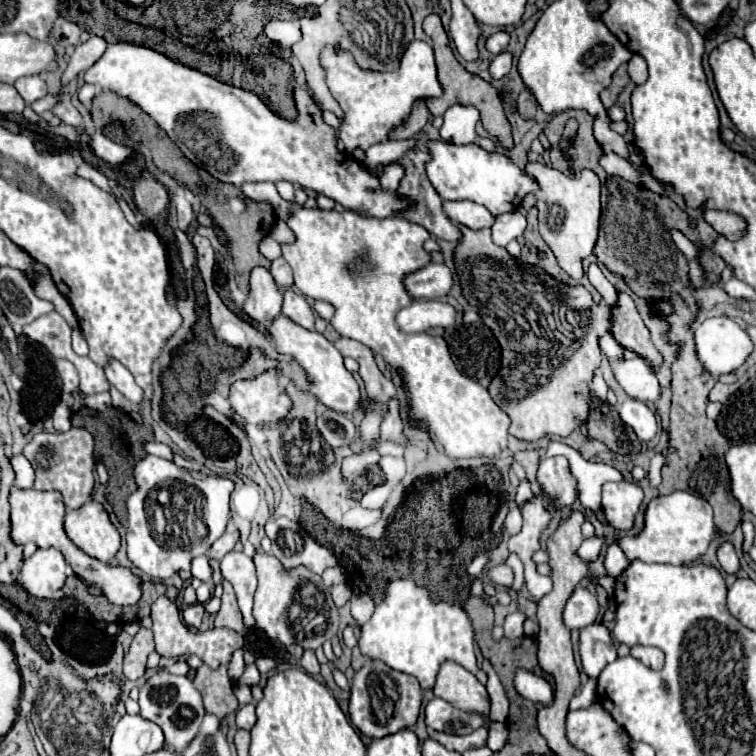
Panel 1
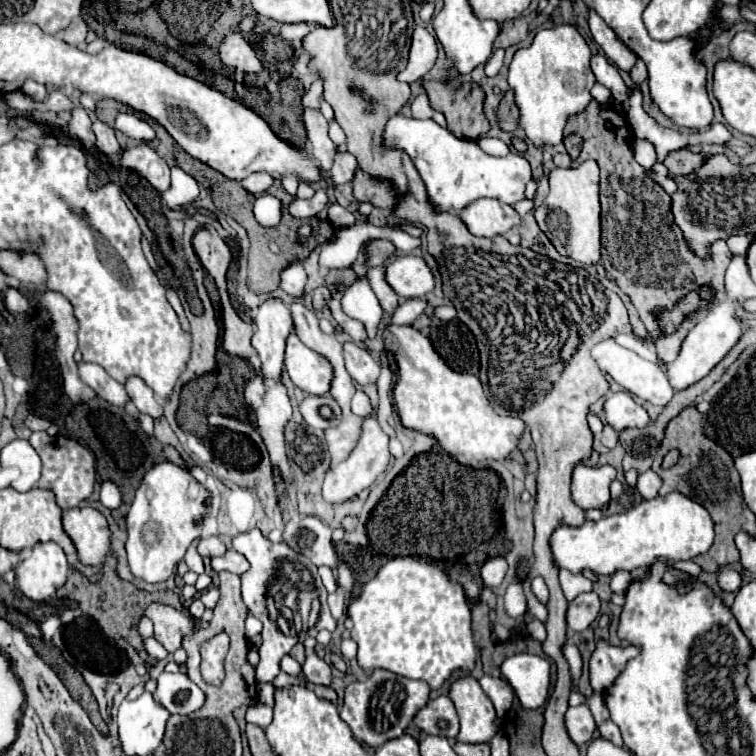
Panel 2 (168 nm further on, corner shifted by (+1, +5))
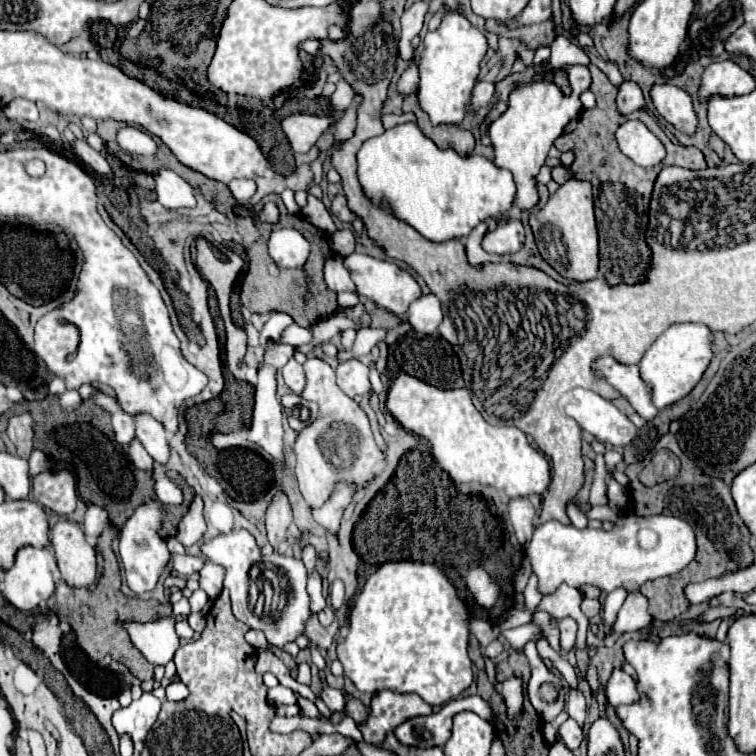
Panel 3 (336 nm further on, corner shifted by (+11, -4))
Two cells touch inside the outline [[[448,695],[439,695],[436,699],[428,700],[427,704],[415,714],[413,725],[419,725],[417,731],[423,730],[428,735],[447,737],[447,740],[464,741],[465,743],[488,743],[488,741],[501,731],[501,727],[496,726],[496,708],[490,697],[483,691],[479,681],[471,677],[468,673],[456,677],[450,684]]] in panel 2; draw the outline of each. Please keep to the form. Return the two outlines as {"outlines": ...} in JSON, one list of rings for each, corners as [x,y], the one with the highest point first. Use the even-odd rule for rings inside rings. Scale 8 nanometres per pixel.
{"outlines":[[[[468,673],[452,680],[448,697],[458,713],[460,731],[455,738],[465,743],[488,743],[501,731],[496,726],[496,708],[479,681]]],[[[439,695],[436,699],[428,700],[427,704],[415,714],[413,725],[419,725],[417,731],[423,730],[428,735],[447,737],[447,740],[454,741],[460,731],[460,721],[457,710],[450,701],[448,695]]]]}

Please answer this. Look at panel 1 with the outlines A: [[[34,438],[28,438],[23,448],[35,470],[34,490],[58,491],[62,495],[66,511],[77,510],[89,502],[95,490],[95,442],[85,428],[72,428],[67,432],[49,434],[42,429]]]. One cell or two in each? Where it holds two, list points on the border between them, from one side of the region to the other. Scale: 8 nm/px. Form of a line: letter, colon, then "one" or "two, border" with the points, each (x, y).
A: one

